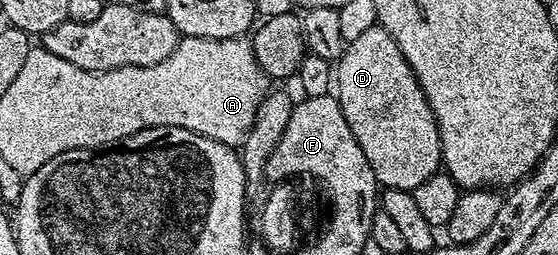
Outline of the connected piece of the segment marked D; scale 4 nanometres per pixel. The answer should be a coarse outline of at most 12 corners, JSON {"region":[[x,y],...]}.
{"region":[[380,25],[346,44],[335,96],[378,186],[442,168],[439,127]]}

